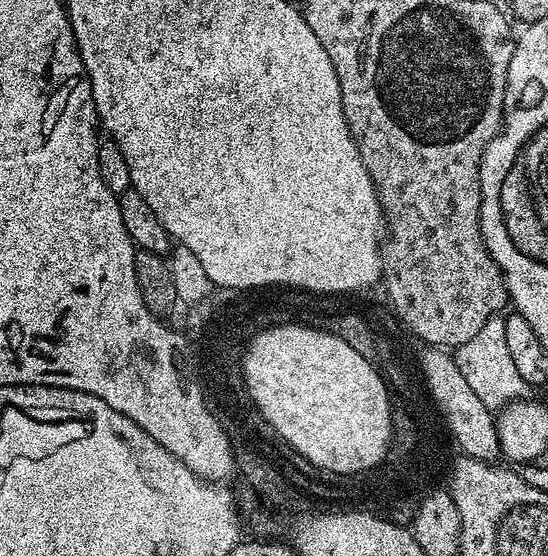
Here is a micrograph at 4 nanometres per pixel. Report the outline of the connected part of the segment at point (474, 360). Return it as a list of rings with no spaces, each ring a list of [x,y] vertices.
[[[503,317],[490,318],[488,323],[484,324],[484,328],[468,344],[458,346],[452,356],[464,380],[471,385],[476,396],[491,412],[501,410],[510,402],[523,401],[532,392],[532,387],[521,379],[520,372],[513,366],[508,344],[505,343],[504,324]]]

